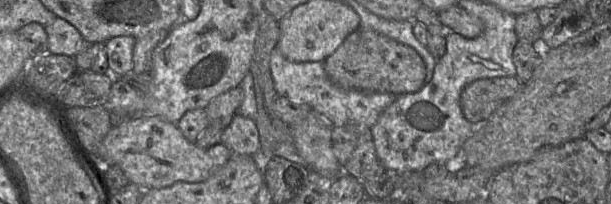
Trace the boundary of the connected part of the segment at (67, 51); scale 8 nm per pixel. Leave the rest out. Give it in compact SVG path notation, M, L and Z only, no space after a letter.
M56 20L44 26L48 35L49 53L75 57L83 43L80 32L66 20Z

